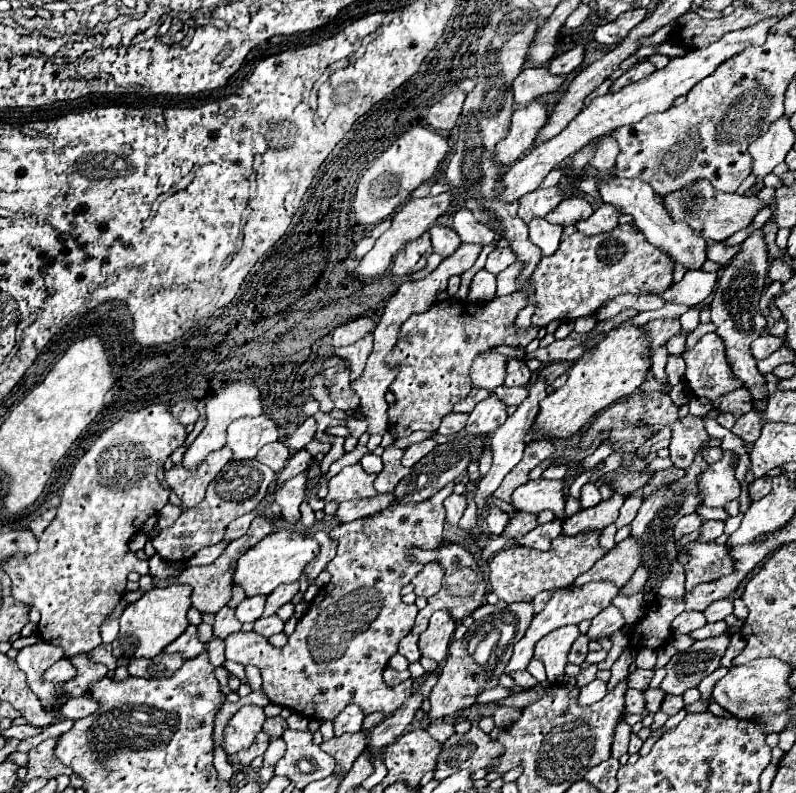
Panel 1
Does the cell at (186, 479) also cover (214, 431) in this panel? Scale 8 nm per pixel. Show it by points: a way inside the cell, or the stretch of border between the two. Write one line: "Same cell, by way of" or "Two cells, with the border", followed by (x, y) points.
Two cells, with the border (182, 462), (184, 463), (186, 469), (196, 470), (197, 466), (200, 466), (201, 462), (203, 462), (203, 460), (211, 452), (226, 447)

